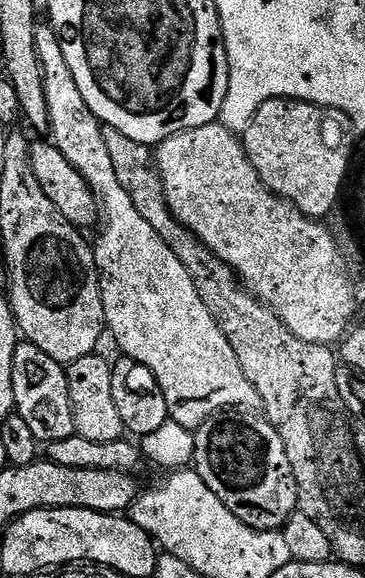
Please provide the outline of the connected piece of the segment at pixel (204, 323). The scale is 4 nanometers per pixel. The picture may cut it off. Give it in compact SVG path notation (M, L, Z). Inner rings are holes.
M50 25L37 26L34 45L38 45L38 61L42 65L42 81L46 85L46 105L50 109L50 141L82 173L82 177L90 185L100 204L102 226L100 236L94 239L96 267L100 270L100 296L104 310L104 322L107 334L121 347L123 354L129 359L138 361L154 373L158 385L162 389L162 397L166 397L168 418L173 423L189 429L201 427L207 419L212 419L225 411L233 409L256 409L261 406L258 389L250 385L246 373L242 373L242 365L238 365L238 357L234 357L234 349L230 349L230 341L226 341L226 333L214 321L210 309L198 297L198 289L182 261L154 233L154 229L141 217L138 209L134 209L134 201L130 201L126 189L122 189L118 176L114 174L114 164L110 161L110 153L106 149L106 141L102 141L102 124L95 113L86 105L82 97L82 89L78 89L78 81L74 81L74 73L70 73L70 65L66 65L66 57L62 53L62 45L58 41L56 31Z

